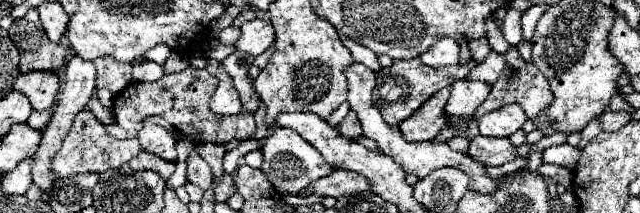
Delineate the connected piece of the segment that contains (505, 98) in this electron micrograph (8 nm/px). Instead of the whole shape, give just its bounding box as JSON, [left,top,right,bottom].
[475,47,553,119]

